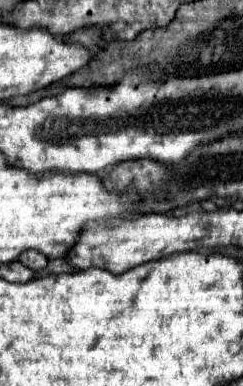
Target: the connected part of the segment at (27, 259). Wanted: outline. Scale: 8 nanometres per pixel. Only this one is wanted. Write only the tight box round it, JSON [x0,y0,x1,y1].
[19,251,47,271]

